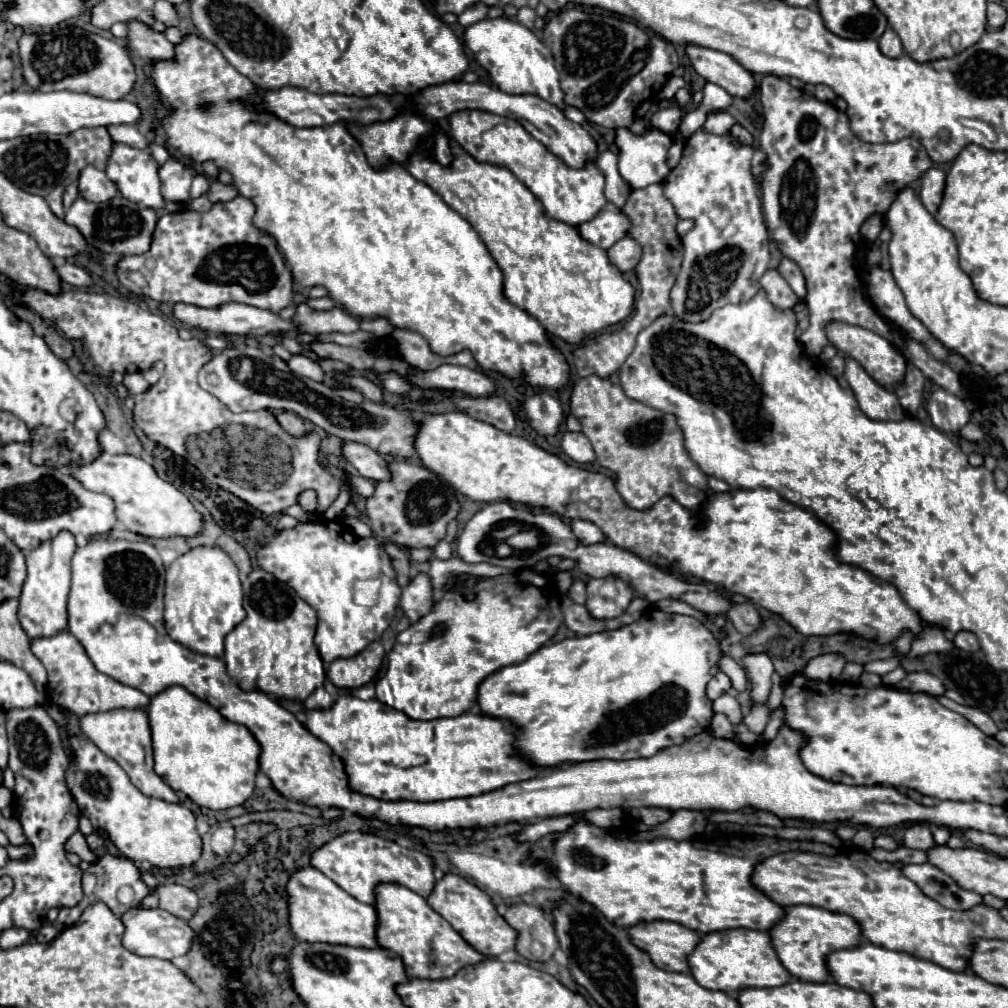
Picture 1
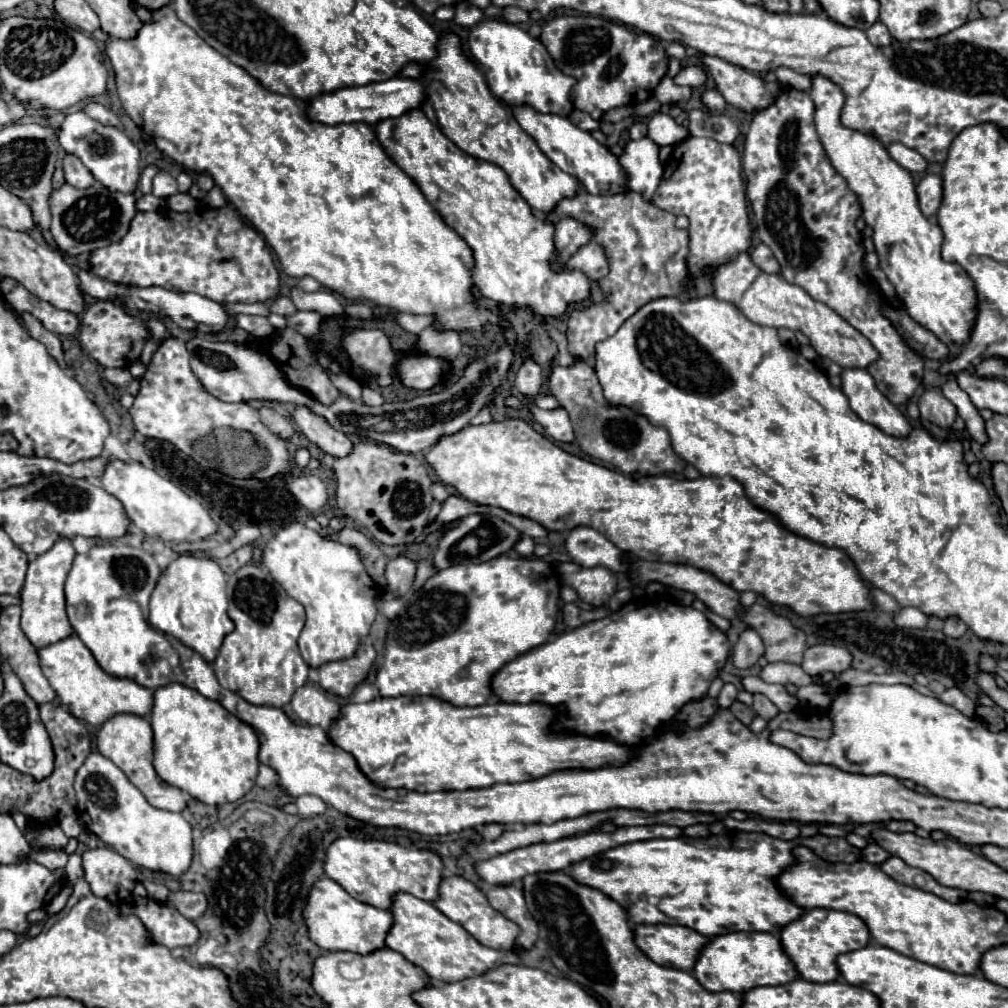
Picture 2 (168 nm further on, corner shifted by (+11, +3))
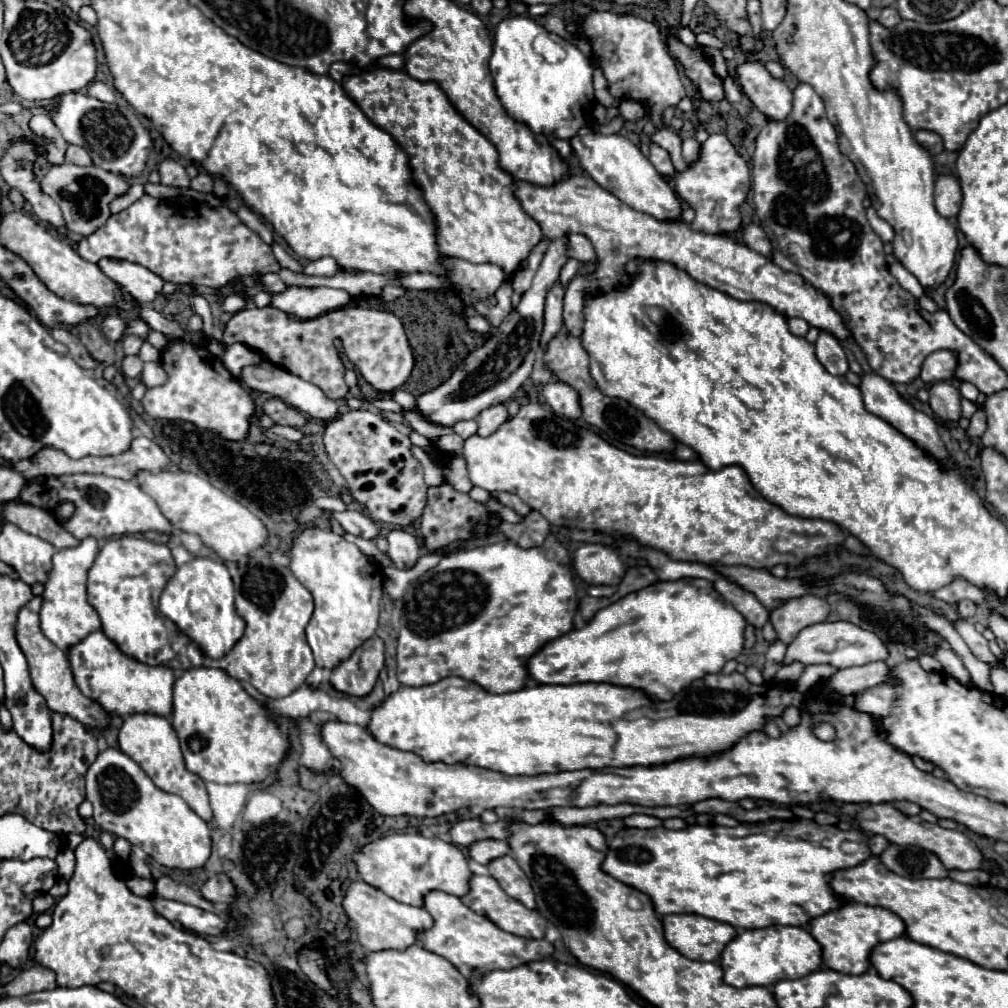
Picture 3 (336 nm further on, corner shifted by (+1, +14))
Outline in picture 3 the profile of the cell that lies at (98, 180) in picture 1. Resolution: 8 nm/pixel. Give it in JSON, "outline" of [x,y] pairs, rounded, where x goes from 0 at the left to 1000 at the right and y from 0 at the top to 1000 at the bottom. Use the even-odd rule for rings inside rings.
{"outline":[[[68,145],[64,159],[70,163],[76,163],[76,165],[90,165],[92,163],[88,151],[84,147],[78,147],[78,145]]]}

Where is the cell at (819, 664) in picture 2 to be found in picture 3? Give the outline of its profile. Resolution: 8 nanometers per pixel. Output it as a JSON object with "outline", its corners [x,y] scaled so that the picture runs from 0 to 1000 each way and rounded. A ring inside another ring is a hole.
{"outline":[[[813,617],[813,619],[805,619],[801,621],[797,627],[791,629],[791,633],[781,641],[777,659],[787,659],[787,657],[795,657],[799,661],[805,659],[824,659],[828,663],[844,663],[844,661],[856,661],[862,657],[870,657],[870,655],[880,655],[882,647],[880,641],[876,639],[876,635],[872,635],[872,631],[868,631],[868,627],[860,627],[856,623],[848,623],[848,619],[840,619],[840,617]],[[830,635],[840,635],[842,639],[850,639],[854,643],[862,643],[862,647],[850,647],[850,649],[830,649],[830,657],[822,657],[826,653],[822,653],[828,647],[828,639]]]}

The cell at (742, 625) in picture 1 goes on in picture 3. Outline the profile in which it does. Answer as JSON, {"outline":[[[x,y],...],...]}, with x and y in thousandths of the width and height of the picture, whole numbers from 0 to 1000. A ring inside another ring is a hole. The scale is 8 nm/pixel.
{"outline":[[[795,591],[781,595],[771,605],[765,607],[765,617],[769,621],[771,633],[779,639],[789,635],[789,631],[811,617],[818,617],[822,609],[822,599],[813,591]]]}

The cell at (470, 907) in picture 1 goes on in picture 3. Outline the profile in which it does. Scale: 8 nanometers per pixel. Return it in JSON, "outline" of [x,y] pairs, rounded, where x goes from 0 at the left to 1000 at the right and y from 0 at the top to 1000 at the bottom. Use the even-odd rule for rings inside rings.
{"outline":[[[469,869],[465,877],[467,877],[467,883],[465,883],[465,887],[461,887],[457,891],[457,895],[461,899],[465,899],[469,905],[473,905],[477,909],[483,909],[497,923],[513,927],[513,929],[519,929],[519,931],[539,931],[541,929],[543,913],[533,903],[525,903],[523,899],[515,897],[515,893],[503,889],[489,869]]]}

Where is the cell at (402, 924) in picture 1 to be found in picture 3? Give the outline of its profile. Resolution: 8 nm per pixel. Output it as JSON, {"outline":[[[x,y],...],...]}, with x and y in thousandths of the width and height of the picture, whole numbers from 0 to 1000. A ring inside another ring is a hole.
{"outline":[[[426,885],[422,889],[422,903],[430,909],[432,919],[416,927],[416,937],[443,950],[467,974],[475,974],[479,966],[493,960],[501,960],[501,962],[513,960],[513,958],[549,948],[549,937],[543,935],[541,931],[529,933],[529,931],[505,927],[497,923],[495,919],[491,919],[485,911],[471,907],[453,889],[447,889],[441,885]]]}

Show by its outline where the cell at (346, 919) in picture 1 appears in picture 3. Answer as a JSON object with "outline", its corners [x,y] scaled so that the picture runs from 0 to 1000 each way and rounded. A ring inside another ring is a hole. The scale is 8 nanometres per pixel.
{"outline":[[[358,873],[348,875],[348,879],[344,881],[340,901],[346,909],[346,921],[352,923],[352,933],[370,944],[374,944],[374,942],[402,942],[414,935],[416,925],[422,925],[430,917],[428,907],[422,901],[398,897],[398,895],[386,891],[376,881],[372,883],[370,879],[366,879]]]}

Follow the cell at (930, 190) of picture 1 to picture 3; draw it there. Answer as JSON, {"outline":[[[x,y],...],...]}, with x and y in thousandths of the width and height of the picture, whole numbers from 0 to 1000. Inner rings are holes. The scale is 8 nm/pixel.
{"outline":[[[932,175],[928,181],[928,206],[938,216],[947,216],[953,206],[953,187],[947,175]]]}

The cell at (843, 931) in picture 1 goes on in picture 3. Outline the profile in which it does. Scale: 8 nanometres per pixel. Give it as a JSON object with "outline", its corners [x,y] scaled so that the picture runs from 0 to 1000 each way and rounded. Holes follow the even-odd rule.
{"outline":[[[850,895],[836,897],[834,901],[824,903],[816,909],[805,913],[803,923],[816,940],[818,958],[824,962],[836,964],[836,966],[860,964],[864,960],[862,946],[870,937],[898,929],[898,917],[890,907],[886,907],[878,901],[872,901],[872,899],[860,899],[860,897],[850,897]]]}

